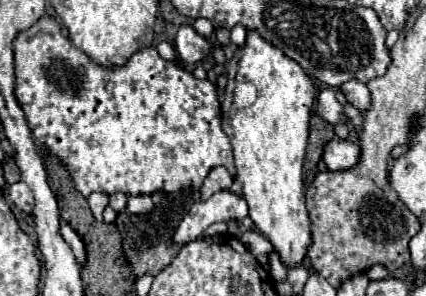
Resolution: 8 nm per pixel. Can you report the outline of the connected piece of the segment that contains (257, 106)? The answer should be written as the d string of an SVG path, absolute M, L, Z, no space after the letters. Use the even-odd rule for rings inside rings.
M247 30L245 44L229 62L229 84L221 104L223 132L233 146L237 178L243 182L249 216L289 268L303 260L311 244L303 194L303 160L313 102L315 86L305 70L271 46L271 42L263 40L257 30ZM235 84L238 110L231 112Z

